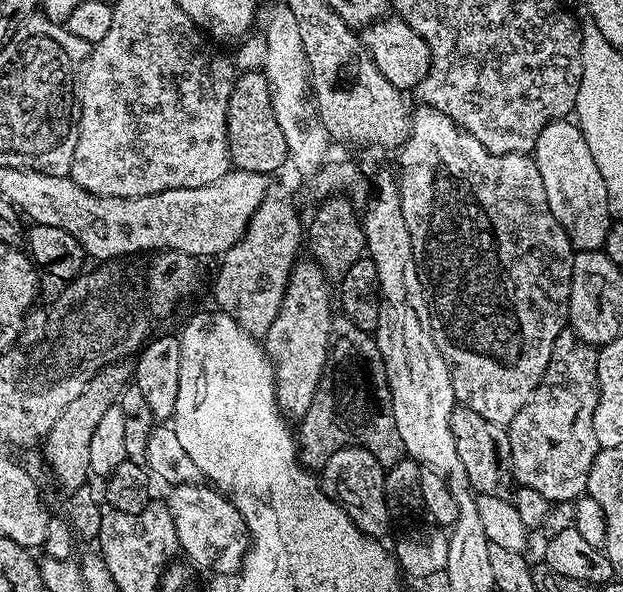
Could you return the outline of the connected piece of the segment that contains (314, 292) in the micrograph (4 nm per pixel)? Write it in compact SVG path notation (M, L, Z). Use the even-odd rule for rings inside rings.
M298 259L289 275L279 314L275 314L271 330L263 337L264 350L273 364L277 409L293 422L301 421L307 414L307 406L311 406L311 398L315 398L327 362L329 332L335 315L334 309L329 309L328 286L326 274L316 260Z

